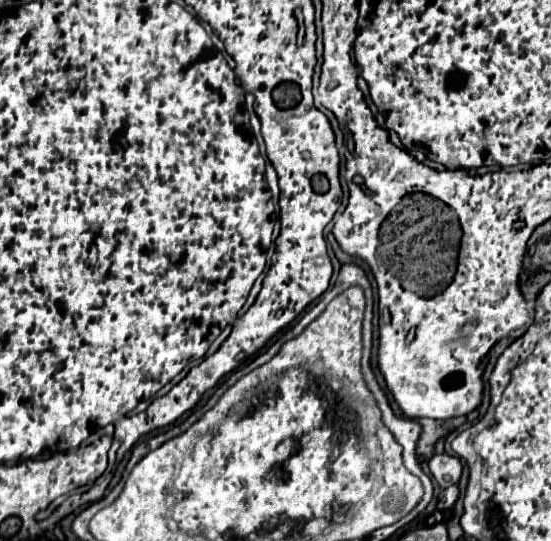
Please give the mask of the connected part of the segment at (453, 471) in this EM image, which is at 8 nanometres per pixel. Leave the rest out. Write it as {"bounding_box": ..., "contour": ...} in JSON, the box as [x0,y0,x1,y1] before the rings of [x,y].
{"bounding_box":[428,455,462,489],"contour":[[[434,455],[430,461],[428,461],[428,467],[430,467],[430,473],[432,477],[436,479],[436,483],[444,489],[444,487],[450,487],[454,483],[458,483],[460,479],[460,473],[462,473],[462,463],[458,457],[452,457],[452,455]]]}

